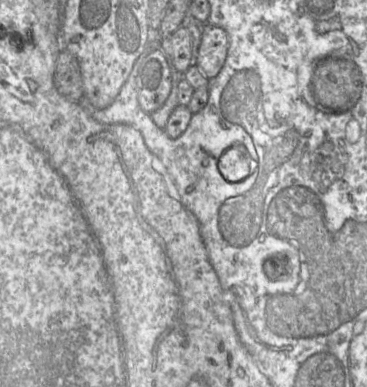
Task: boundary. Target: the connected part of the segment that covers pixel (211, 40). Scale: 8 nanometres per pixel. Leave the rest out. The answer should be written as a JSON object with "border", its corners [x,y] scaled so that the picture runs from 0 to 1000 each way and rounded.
{"border":[[[572,59],[556,65],[531,168],[569,207],[586,202],[608,176],[624,111],[624,90],[605,70]]]}

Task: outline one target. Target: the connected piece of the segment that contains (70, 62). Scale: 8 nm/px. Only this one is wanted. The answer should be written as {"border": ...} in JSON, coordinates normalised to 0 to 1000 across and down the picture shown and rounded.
{"border":[[[180,127],[155,147],[147,178],[147,214],[158,238],[196,261],[229,251],[221,178],[210,150]]]}

